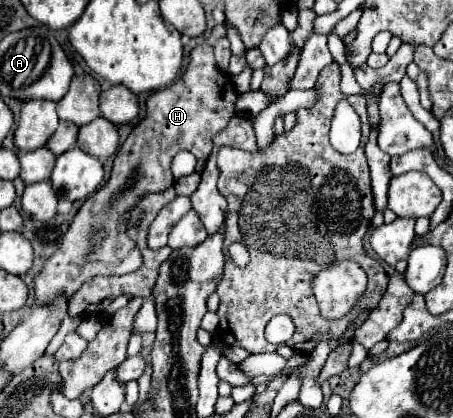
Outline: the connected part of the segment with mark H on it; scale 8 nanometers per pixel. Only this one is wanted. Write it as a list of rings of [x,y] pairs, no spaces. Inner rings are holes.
[[[203,44],[191,50],[185,72],[171,86],[153,92],[147,98],[145,118],[133,128],[129,138],[119,148],[107,184],[83,202],[67,234],[63,236],[61,248],[43,264],[43,270],[33,278],[37,306],[47,306],[57,296],[71,298],[85,280],[97,274],[121,276],[135,272],[141,266],[139,248],[135,246],[135,242],[131,242],[131,238],[127,238],[127,232],[123,230],[123,218],[127,216],[127,210],[135,206],[139,194],[173,186],[171,160],[177,152],[189,150],[199,160],[209,158],[213,150],[213,136],[227,126],[227,122],[235,114],[237,100],[231,84],[225,84],[221,88],[217,82],[231,80],[217,68],[213,46]],[[97,228],[105,228],[107,238],[99,248],[91,252],[89,236]]]

